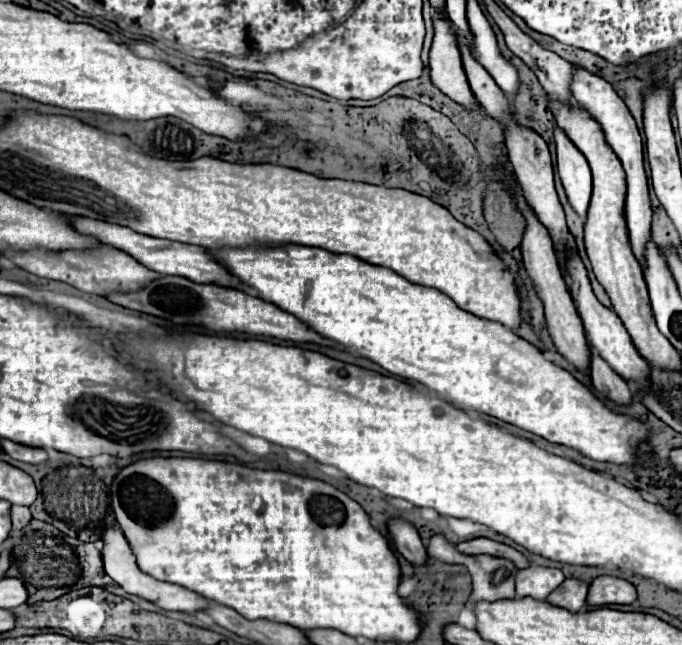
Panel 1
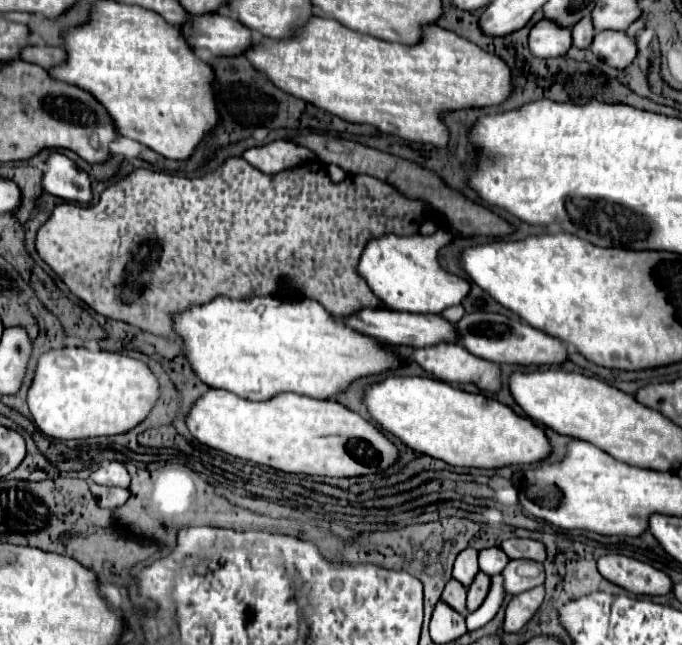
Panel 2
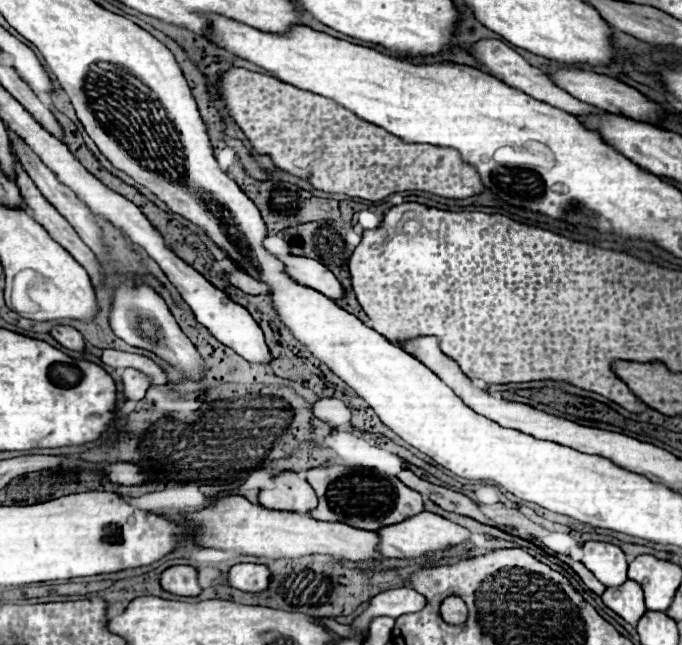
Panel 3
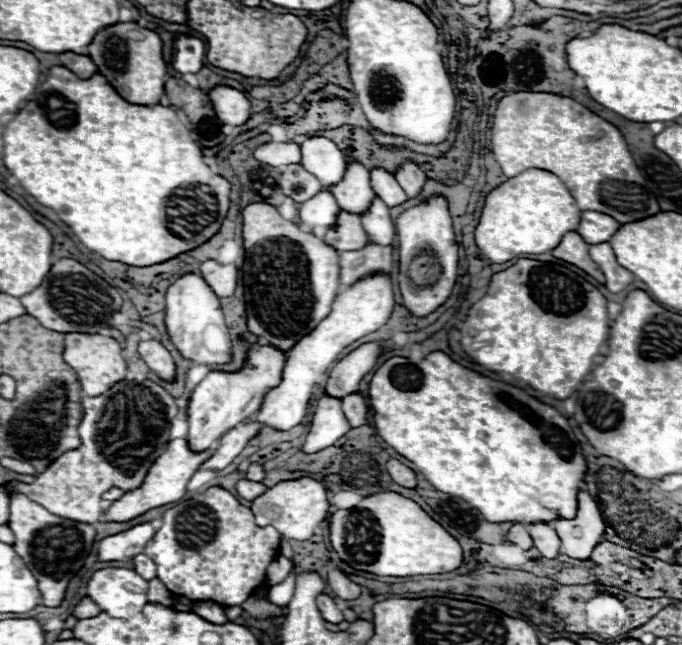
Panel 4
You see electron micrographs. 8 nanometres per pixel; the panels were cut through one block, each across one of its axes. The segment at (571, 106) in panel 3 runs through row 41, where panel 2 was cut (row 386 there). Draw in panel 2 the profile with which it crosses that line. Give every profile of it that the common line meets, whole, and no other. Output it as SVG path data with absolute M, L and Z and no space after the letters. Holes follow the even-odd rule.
M438 342L426 348L414 348L412 360L428 374L448 384L474 382L480 388L496 392L500 388L500 368L488 360L470 354L466 348L452 342Z

